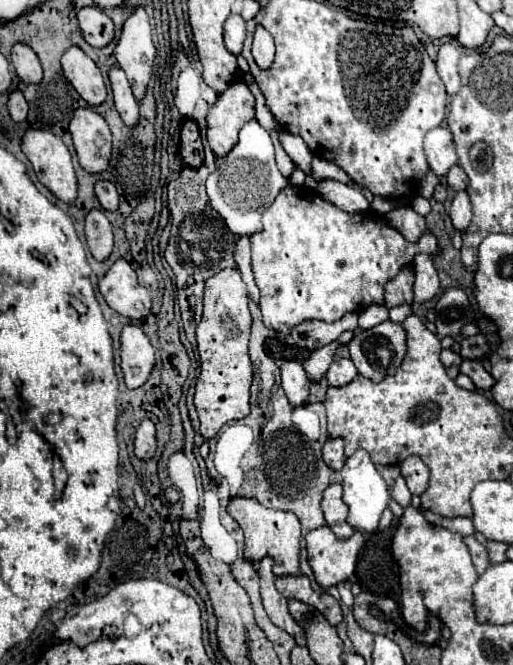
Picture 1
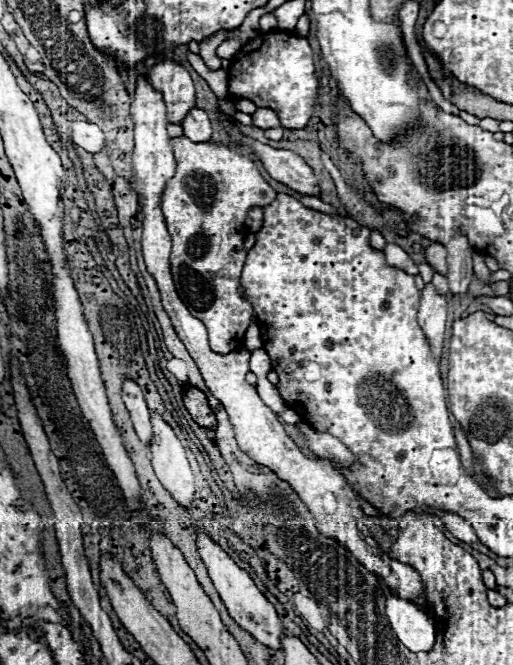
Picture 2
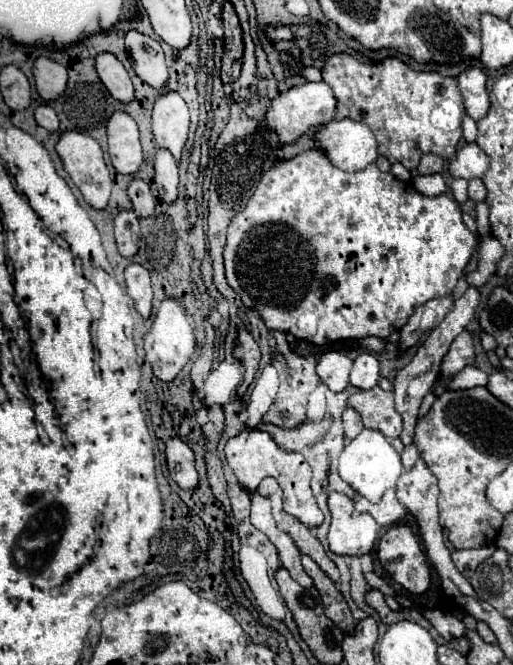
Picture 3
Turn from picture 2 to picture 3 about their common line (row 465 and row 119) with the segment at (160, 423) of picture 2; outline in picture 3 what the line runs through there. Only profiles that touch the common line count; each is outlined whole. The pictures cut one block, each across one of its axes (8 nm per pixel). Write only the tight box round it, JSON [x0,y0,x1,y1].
[152,92,190,160]

